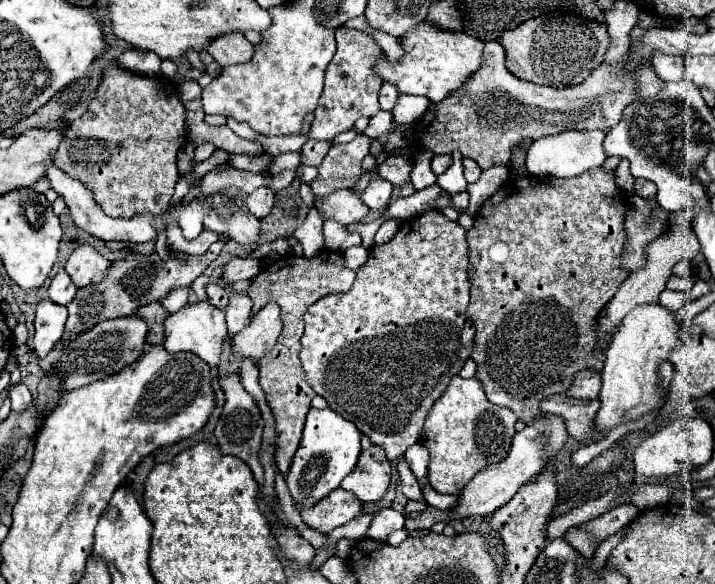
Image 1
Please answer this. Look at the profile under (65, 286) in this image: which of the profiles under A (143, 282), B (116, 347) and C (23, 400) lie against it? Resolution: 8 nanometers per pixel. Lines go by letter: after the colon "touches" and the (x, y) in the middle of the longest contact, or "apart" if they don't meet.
A: touches (73, 298)
B: apart
C: apart

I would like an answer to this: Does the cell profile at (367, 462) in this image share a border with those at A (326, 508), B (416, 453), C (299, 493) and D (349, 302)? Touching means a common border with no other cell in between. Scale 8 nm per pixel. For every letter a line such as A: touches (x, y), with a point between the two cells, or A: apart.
A: touches (352, 493)
B: apart
C: touches (352, 469)
D: touches (383, 451)

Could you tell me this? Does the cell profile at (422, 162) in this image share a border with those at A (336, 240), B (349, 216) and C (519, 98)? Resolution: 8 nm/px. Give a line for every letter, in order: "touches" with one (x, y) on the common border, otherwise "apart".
A: apart
B: apart
C: touches (429, 150)

